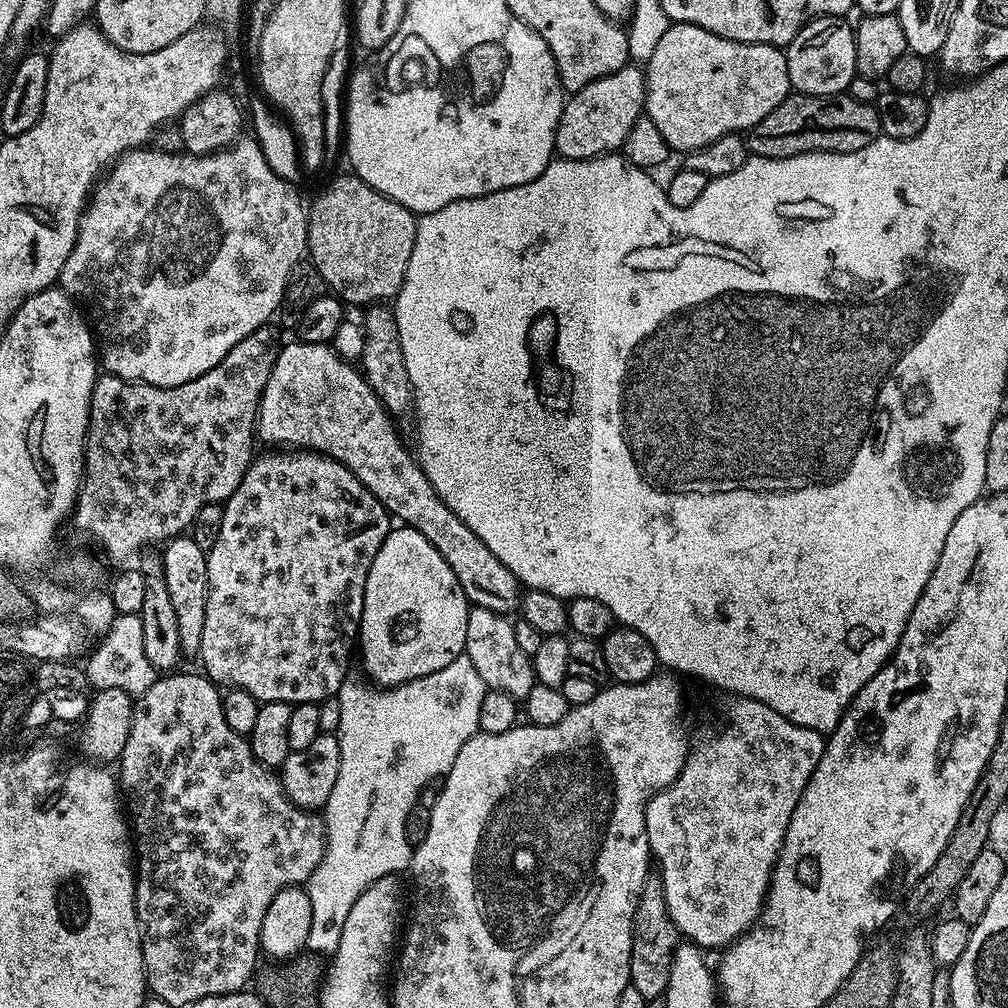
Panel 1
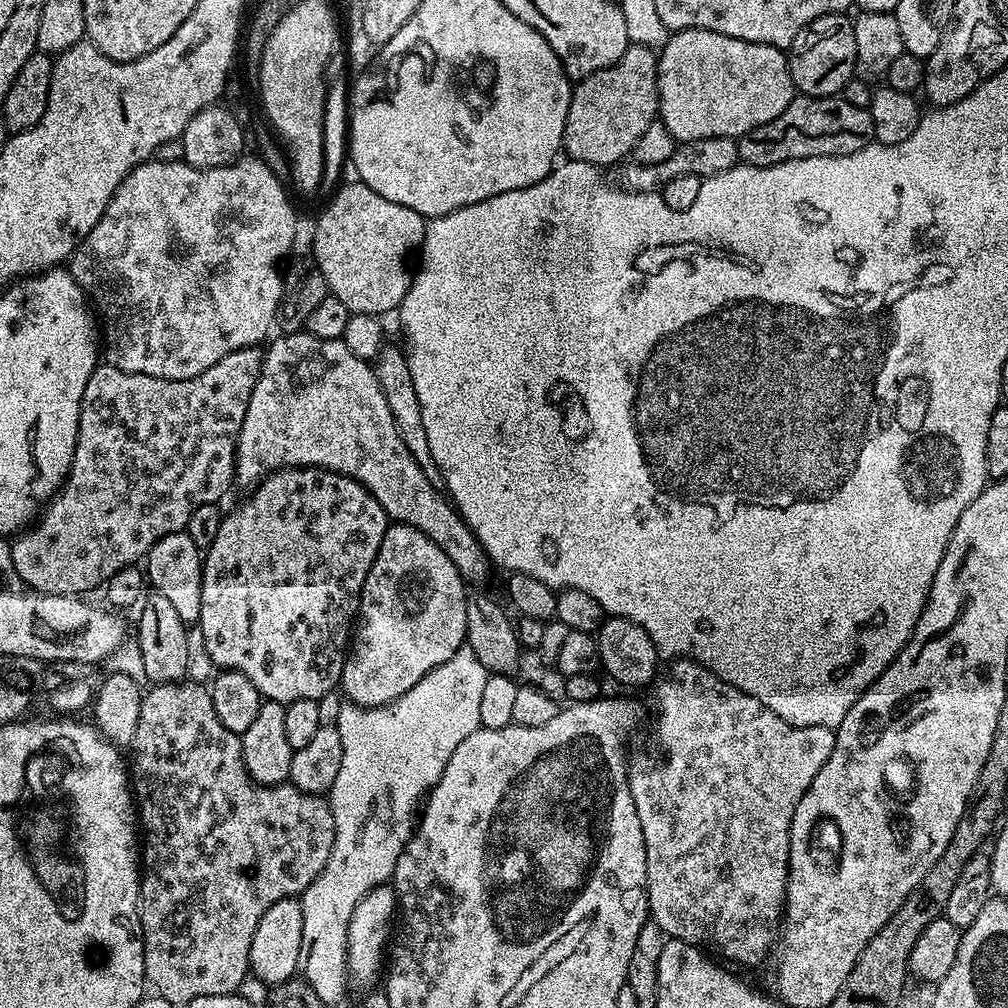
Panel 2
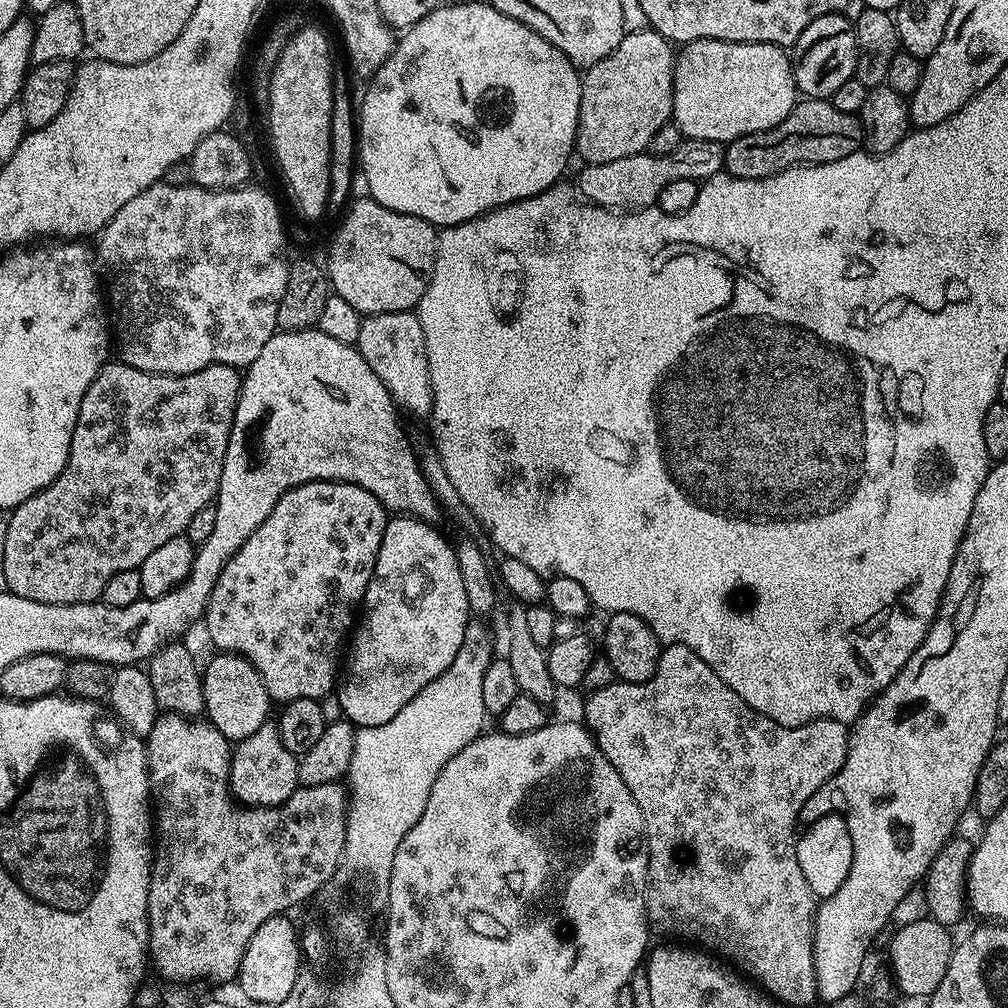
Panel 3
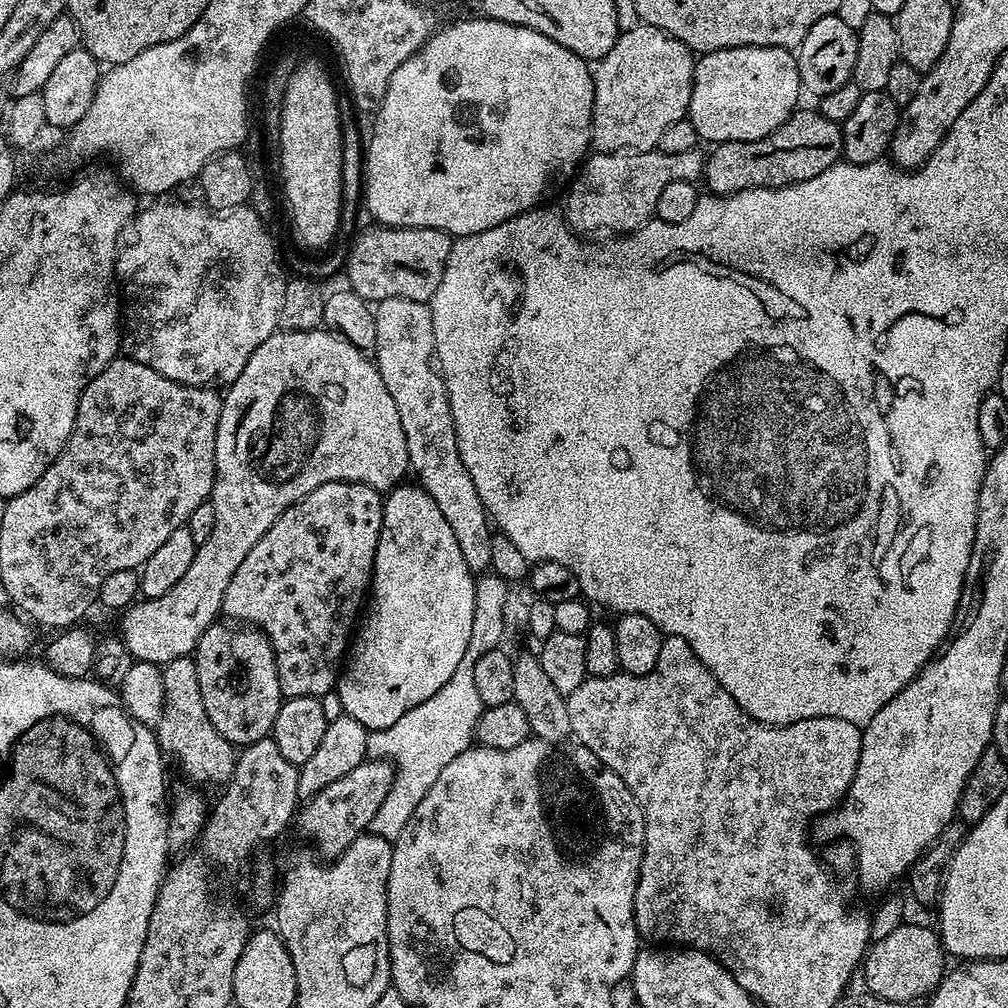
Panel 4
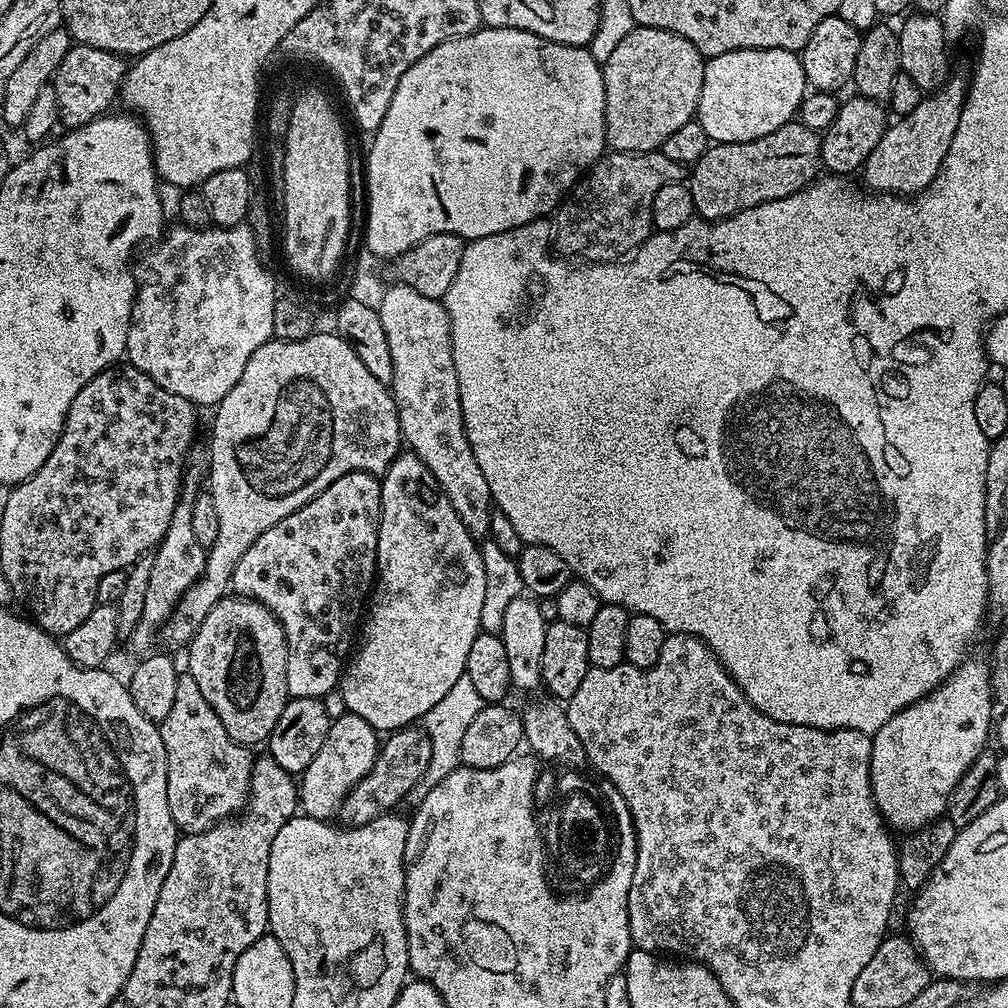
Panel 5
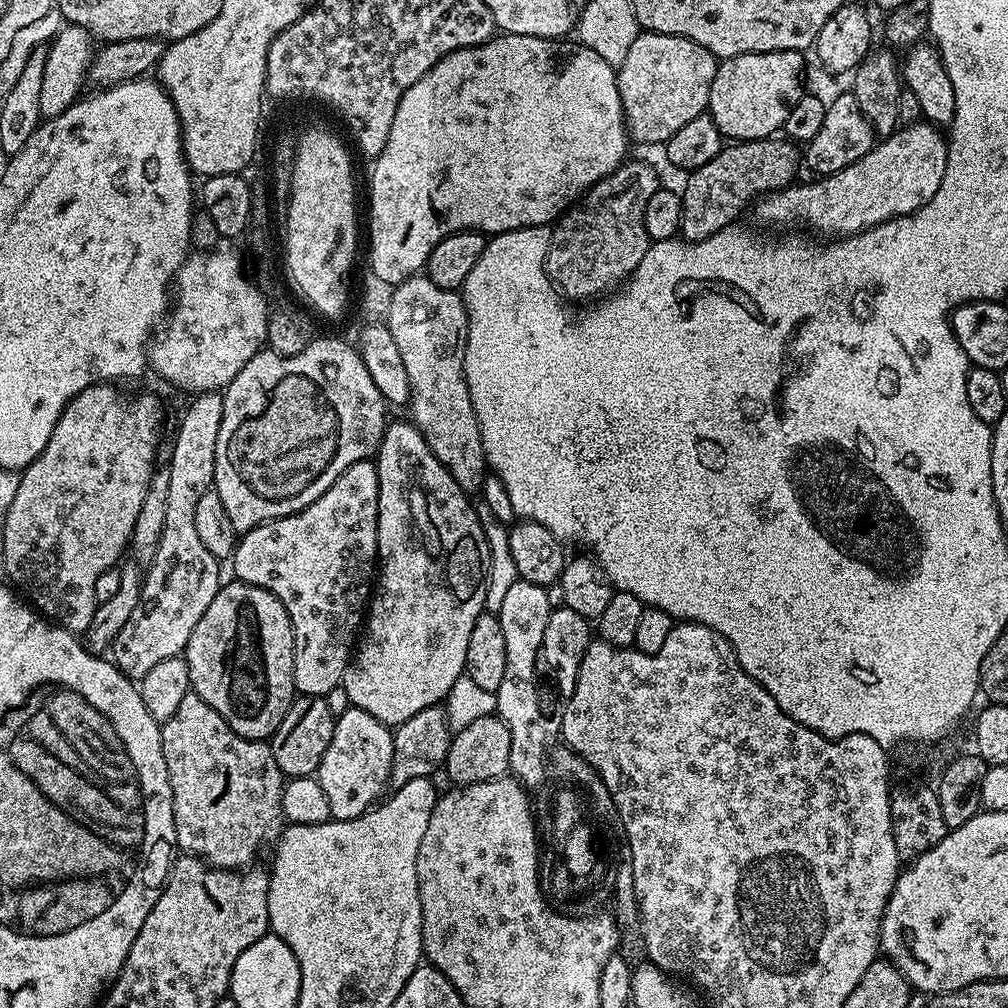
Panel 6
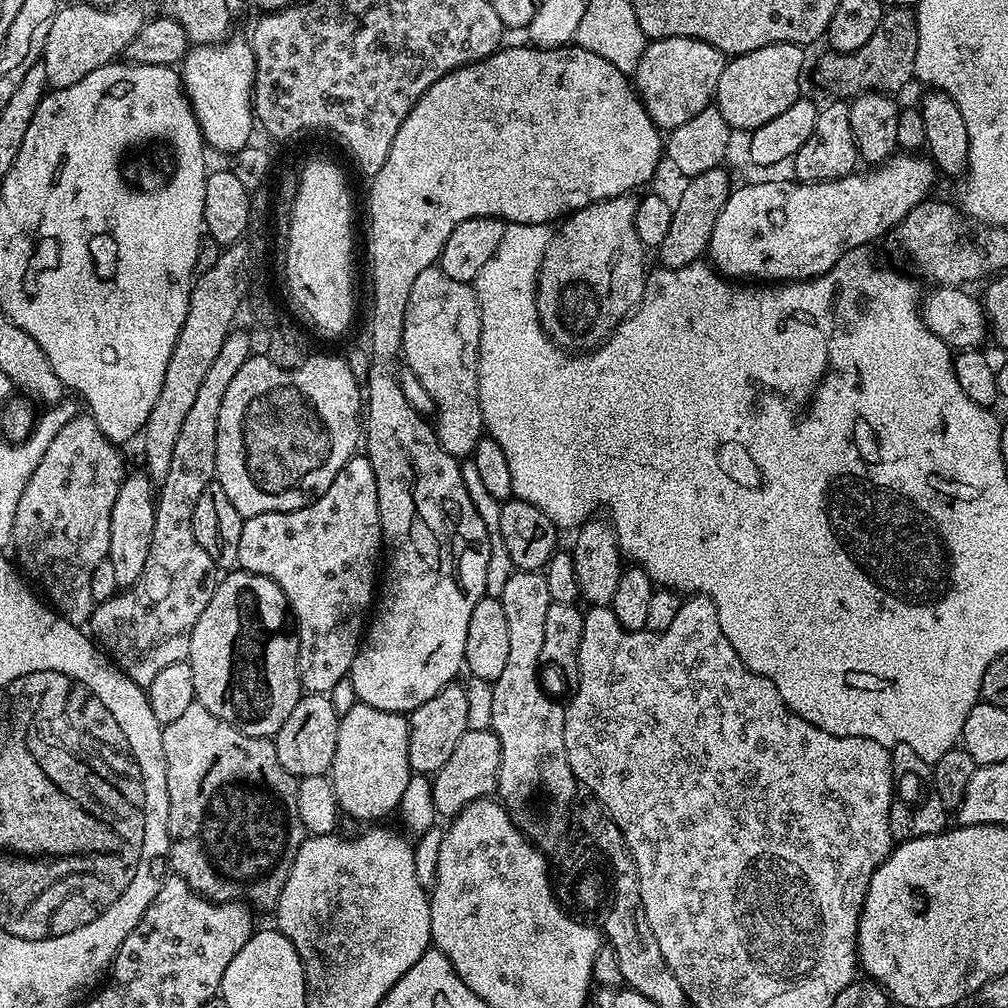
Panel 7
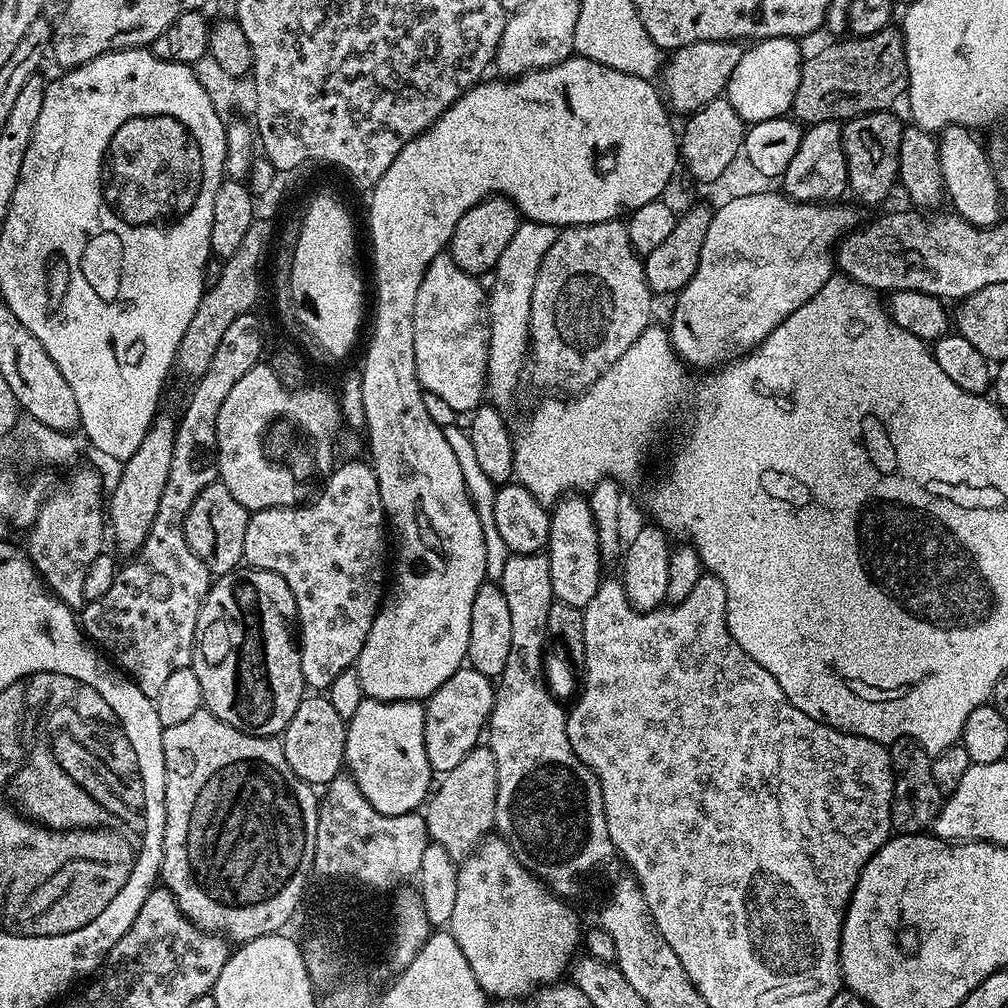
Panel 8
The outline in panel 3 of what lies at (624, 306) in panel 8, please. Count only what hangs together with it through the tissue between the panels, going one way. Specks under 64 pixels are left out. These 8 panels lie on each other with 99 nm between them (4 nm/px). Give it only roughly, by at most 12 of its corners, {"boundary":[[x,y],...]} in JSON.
{"boundary":[[685,139],[584,164],[578,192],[617,213],[655,205],[678,178],[721,175],[725,145]]}

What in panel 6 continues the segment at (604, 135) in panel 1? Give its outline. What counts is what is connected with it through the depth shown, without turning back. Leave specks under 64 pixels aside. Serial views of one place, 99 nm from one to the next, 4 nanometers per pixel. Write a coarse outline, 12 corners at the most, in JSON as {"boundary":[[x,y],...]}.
{"boundary":[[641,31],[616,68],[624,125],[663,146],[705,115],[718,57]]}

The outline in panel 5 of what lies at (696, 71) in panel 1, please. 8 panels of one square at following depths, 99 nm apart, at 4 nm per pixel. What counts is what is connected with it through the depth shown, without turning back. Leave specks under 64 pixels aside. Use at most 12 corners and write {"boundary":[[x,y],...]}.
{"boundary":[[747,48],[705,63],[695,119],[717,144],[793,123],[799,55]]}

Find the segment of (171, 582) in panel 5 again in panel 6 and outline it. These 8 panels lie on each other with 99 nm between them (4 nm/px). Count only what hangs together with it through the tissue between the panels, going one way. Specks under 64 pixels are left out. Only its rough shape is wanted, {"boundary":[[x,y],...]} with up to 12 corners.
{"boundary":[[223,391],[191,397],[162,538],[111,659],[138,682],[181,655],[222,587],[194,526]]}

